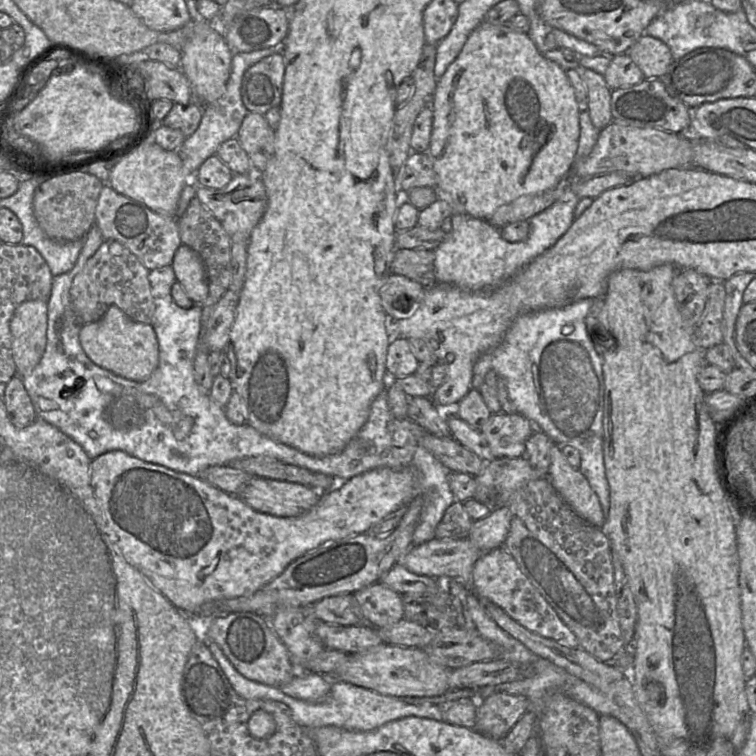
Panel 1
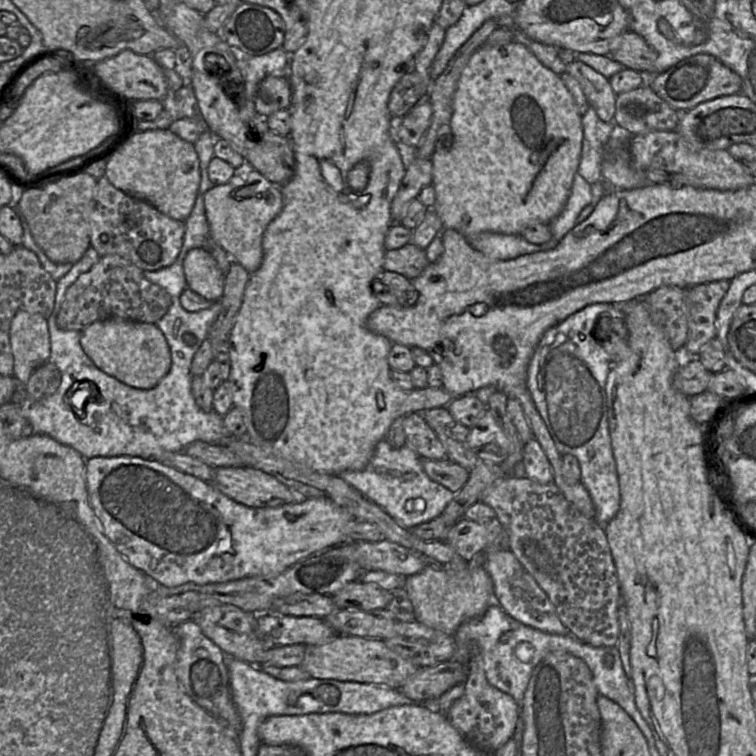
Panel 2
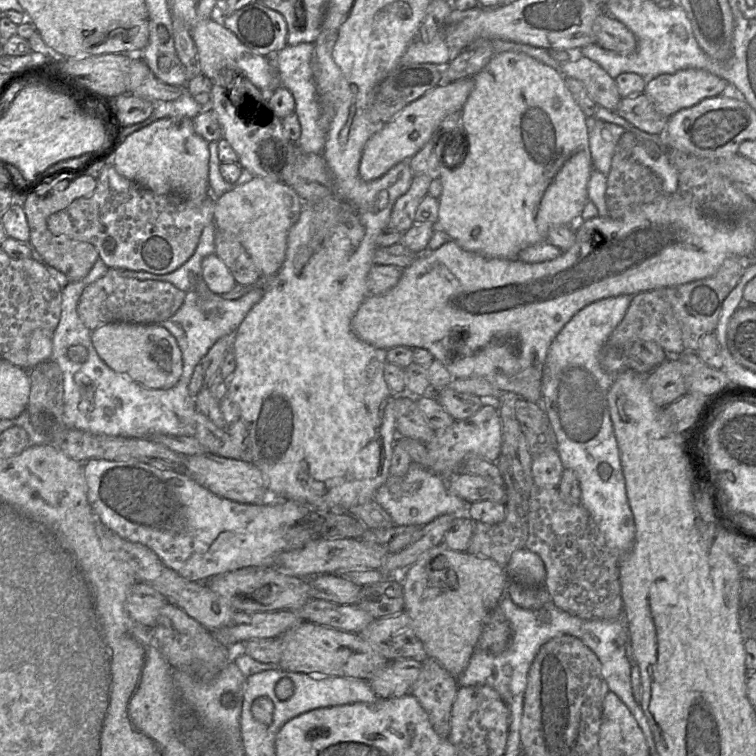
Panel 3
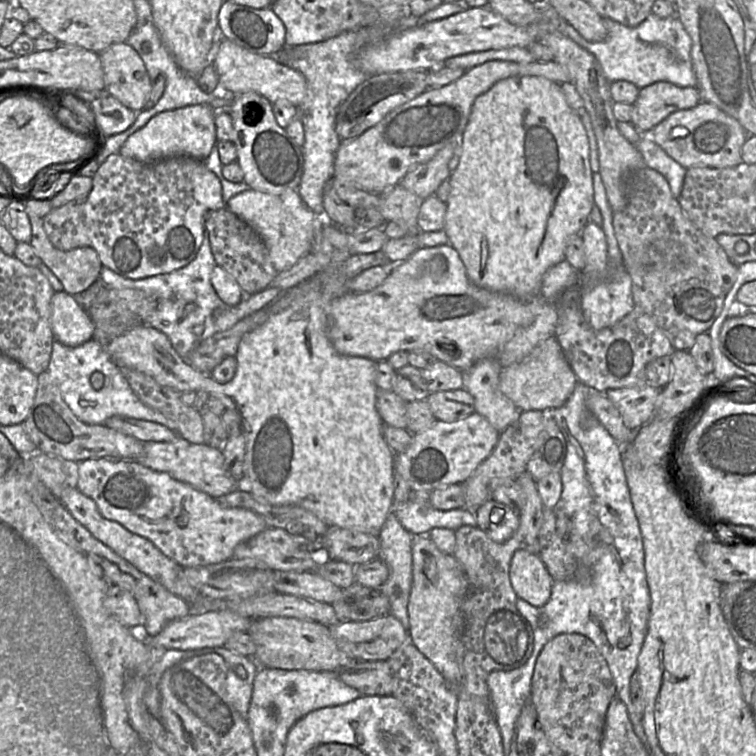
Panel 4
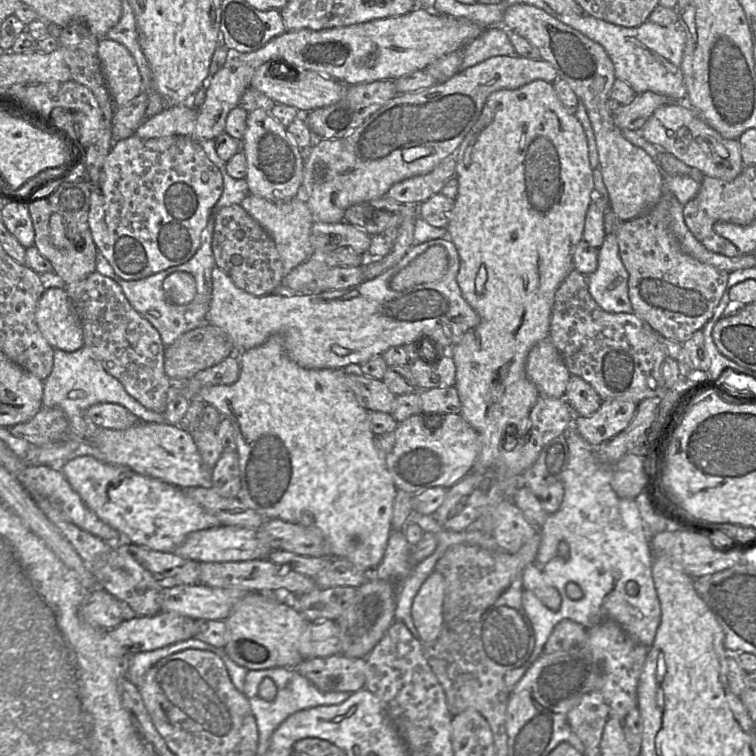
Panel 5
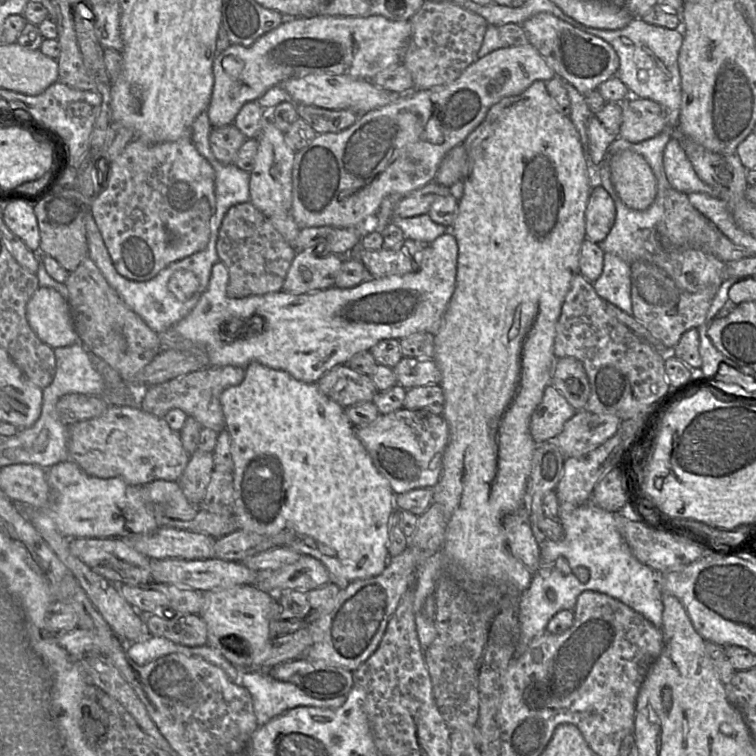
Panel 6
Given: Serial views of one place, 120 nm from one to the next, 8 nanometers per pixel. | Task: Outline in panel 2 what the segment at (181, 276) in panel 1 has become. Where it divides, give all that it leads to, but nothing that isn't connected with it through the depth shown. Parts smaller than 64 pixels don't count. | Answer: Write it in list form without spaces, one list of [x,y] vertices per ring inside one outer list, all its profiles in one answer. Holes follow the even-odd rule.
[[[201,247],[191,249],[183,262],[187,286],[210,301],[218,301],[225,285],[225,274],[208,250]]]

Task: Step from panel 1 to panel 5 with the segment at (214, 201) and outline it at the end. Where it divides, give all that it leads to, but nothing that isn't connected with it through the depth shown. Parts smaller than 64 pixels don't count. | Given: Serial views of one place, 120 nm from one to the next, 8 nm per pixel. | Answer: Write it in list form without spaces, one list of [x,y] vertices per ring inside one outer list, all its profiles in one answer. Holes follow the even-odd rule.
[[[248,194],[240,203],[240,206],[254,218],[271,236],[277,251],[283,263],[283,278],[285,274],[292,269],[308,260],[313,254],[313,247],[310,241],[310,234],[312,226],[315,223],[312,212],[307,205],[305,199],[300,195],[287,201],[273,202],[259,196]]]

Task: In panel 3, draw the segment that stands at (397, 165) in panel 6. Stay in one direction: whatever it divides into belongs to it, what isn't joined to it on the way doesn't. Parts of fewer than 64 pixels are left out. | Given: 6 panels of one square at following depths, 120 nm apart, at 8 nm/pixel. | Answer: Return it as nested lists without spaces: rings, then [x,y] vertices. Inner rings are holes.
[[[581,55],[560,67],[565,78],[582,83],[592,101],[601,108],[615,112],[621,102],[616,82],[597,63]],[[472,77],[453,83],[442,83],[407,105],[392,120],[381,125],[363,149],[359,164],[360,178],[365,182],[374,181],[382,177],[396,164],[408,161],[438,131],[445,118],[453,113],[461,112],[473,87]]]

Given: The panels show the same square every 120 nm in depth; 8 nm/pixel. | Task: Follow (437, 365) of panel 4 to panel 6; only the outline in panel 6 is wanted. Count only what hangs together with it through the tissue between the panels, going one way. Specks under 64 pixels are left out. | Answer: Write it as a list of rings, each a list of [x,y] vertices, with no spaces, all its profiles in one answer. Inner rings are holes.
[[[403,357],[393,369],[398,385],[406,389],[440,385],[442,380],[441,372],[433,359]]]

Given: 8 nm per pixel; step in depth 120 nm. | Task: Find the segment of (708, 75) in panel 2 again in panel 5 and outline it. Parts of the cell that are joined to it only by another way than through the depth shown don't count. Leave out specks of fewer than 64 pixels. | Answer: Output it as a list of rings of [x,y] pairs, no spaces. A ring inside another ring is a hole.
[[[652,91],[636,94],[630,103],[612,112],[613,121],[620,130],[639,130],[656,109],[669,101],[666,96]]]

